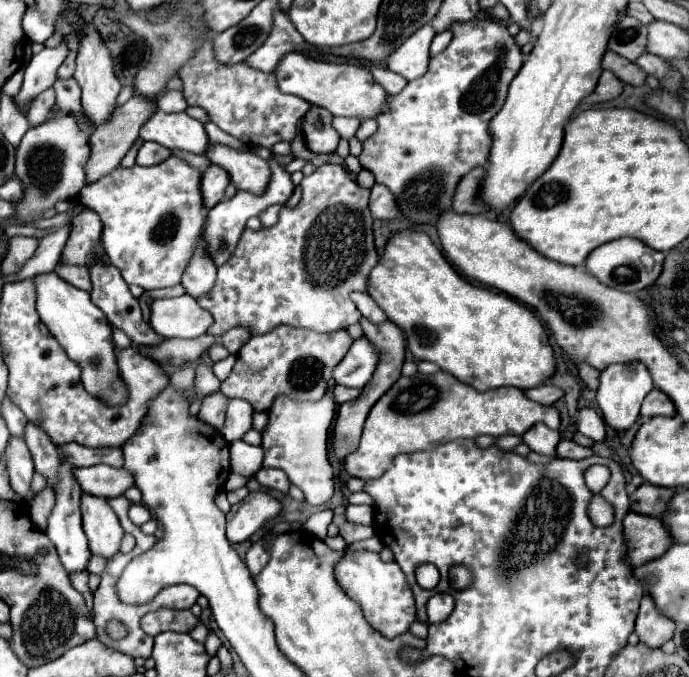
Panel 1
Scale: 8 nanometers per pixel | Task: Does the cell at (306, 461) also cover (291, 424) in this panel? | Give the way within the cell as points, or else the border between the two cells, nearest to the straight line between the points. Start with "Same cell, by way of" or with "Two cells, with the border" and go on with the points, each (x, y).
Same cell, by way of (308, 437)

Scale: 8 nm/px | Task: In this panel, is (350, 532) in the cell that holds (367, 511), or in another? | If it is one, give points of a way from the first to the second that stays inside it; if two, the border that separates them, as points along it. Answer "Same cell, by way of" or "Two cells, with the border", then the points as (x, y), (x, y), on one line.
Two cells, with the border (345, 514), (346, 518), (351, 523), (367, 526), (373, 525)

